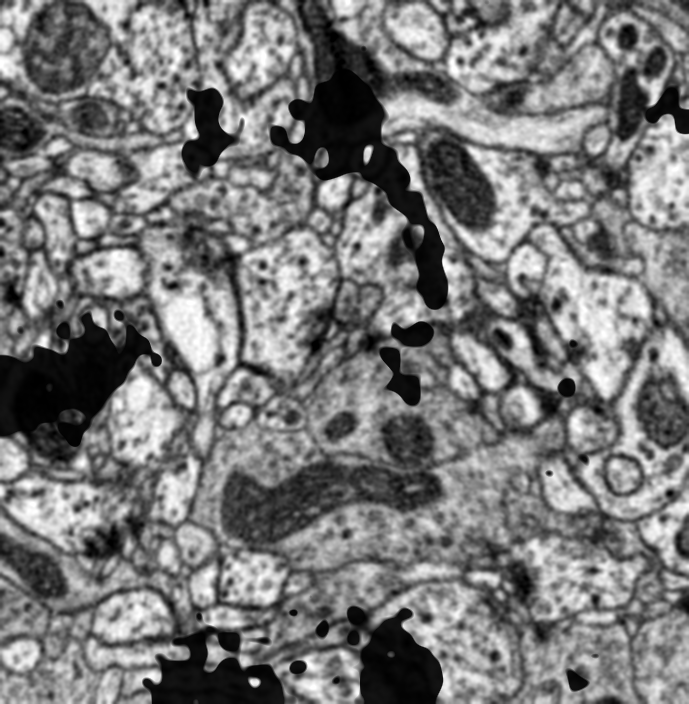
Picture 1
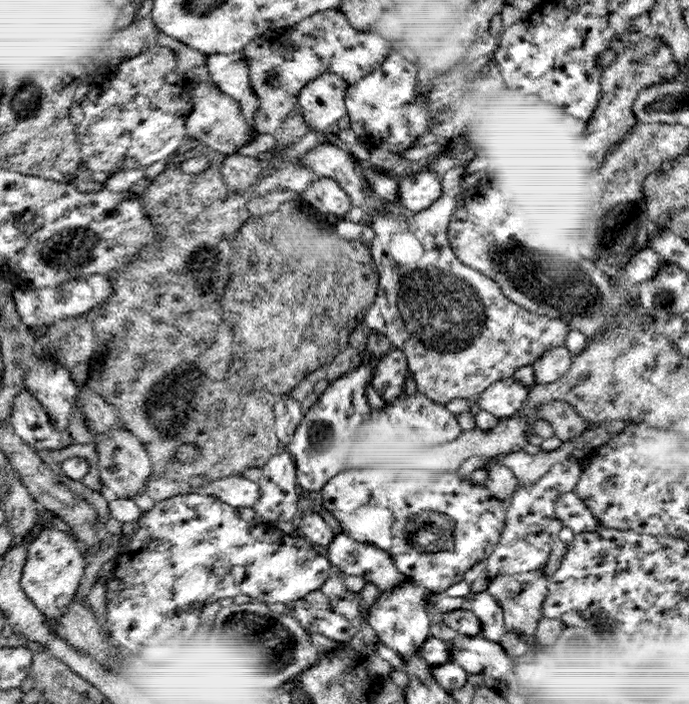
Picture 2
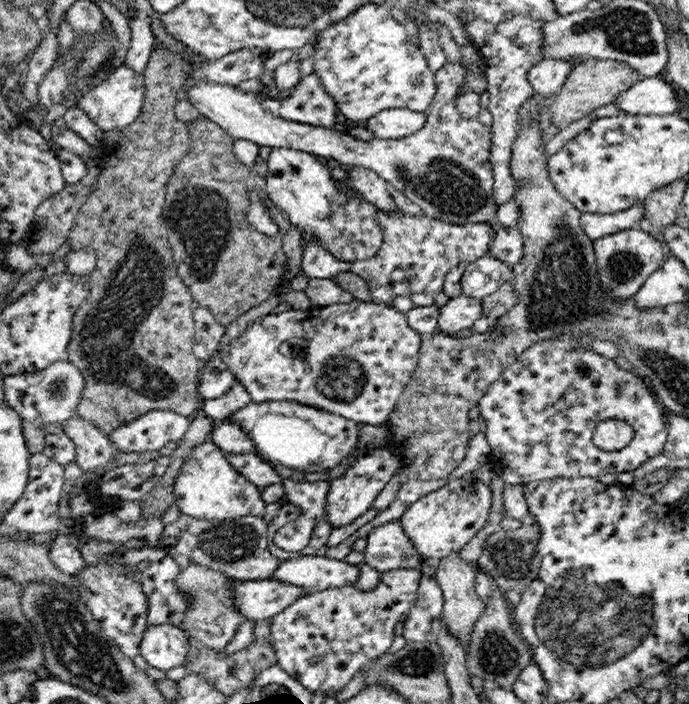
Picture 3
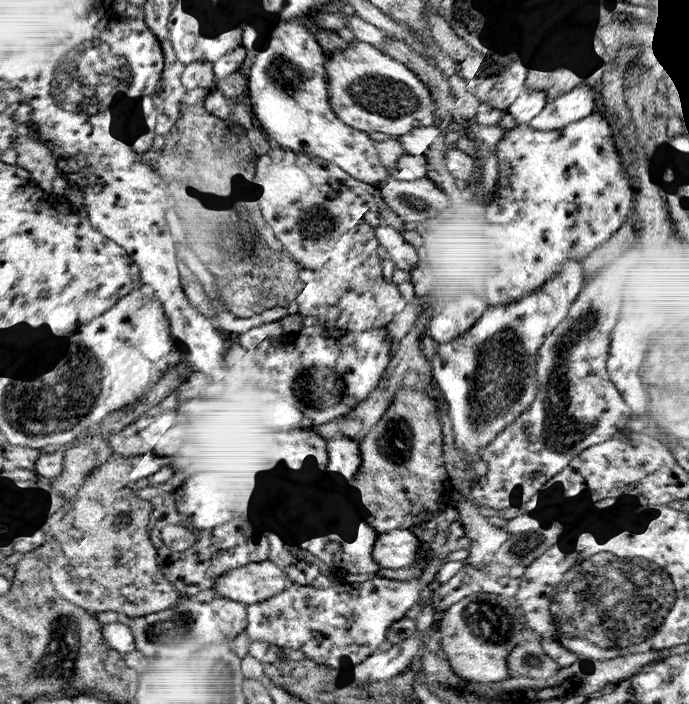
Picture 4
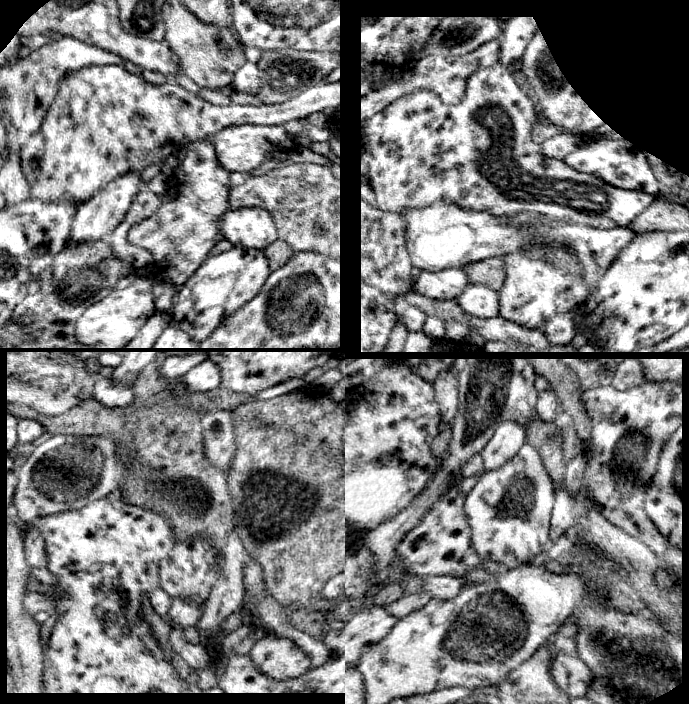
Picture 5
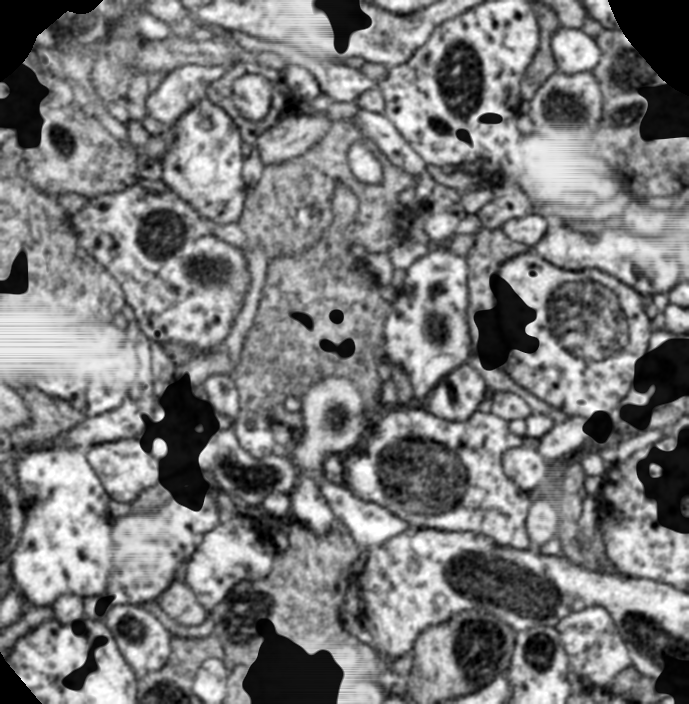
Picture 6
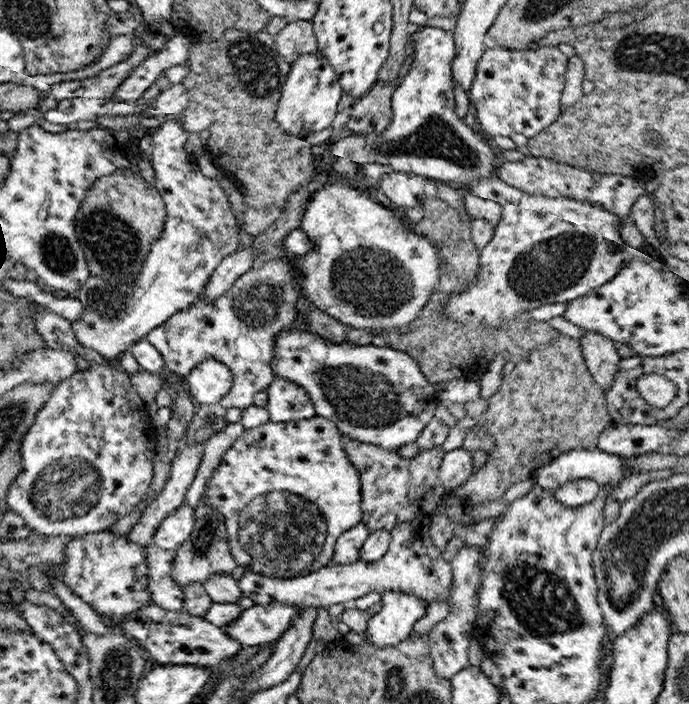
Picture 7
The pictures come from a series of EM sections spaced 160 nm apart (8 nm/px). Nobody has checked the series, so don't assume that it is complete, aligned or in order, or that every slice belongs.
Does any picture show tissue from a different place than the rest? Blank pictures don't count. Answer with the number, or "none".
none

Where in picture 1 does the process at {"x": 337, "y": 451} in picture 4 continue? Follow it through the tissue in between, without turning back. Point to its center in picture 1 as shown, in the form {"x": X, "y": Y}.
{"x": 114, "y": 272}

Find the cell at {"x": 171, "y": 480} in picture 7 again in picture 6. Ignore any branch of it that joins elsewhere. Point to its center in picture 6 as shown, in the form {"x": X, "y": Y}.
{"x": 568, "y": 437}

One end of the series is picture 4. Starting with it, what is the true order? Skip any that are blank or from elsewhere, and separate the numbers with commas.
4, 5, 3, 1, 2, 6, 7

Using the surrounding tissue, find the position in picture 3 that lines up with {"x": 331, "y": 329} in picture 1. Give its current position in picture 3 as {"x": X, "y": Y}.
{"x": 305, "y": 307}

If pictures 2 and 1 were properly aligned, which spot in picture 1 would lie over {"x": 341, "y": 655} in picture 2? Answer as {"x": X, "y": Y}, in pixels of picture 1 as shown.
{"x": 37, "y": 330}

